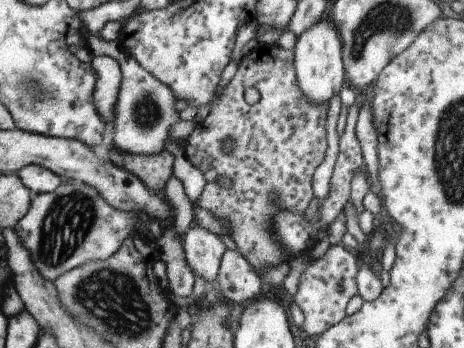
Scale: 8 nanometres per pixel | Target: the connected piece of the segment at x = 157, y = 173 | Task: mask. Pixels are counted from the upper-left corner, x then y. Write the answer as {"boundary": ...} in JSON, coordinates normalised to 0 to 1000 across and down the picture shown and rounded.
{"boundary":[[[241,420],[237,454],[263,483],[300,506],[328,552],[351,557],[379,494],[379,448],[353,431],[345,443],[319,448],[319,443],[280,443],[280,437],[259,437],[250,420]]]}

